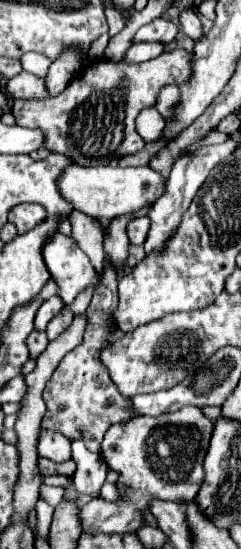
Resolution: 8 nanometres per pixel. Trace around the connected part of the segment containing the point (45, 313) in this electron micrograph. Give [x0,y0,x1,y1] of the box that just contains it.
[35,295,63,331]

